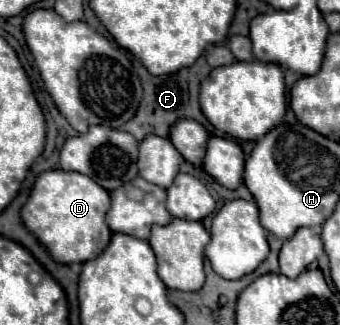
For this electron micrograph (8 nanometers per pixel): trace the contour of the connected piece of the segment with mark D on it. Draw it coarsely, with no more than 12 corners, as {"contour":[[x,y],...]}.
{"contour":[[76,172],[36,178],[24,226],[58,264],[108,246],[108,192]]}

